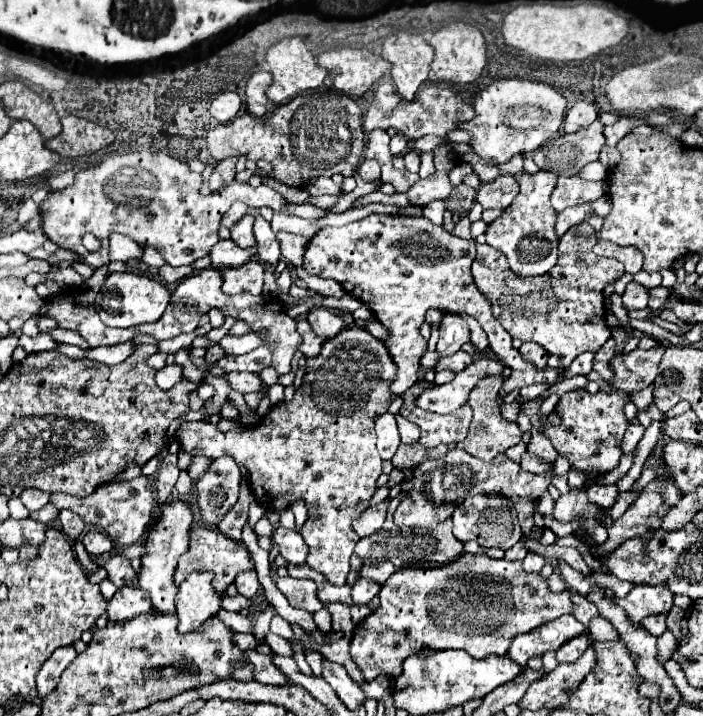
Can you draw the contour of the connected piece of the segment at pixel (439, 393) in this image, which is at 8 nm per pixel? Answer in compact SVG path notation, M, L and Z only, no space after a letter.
M478 358L478 360L474 360L474 364L470 364L470 368L464 368L462 372L458 372L452 382L434 384L434 386L426 388L426 392L422 392L422 396L418 396L418 400L414 400L414 404L418 404L424 410L430 410L434 414L450 414L456 408L460 408L462 404L466 404L468 394L472 392L472 388L478 384L480 378L484 378L488 374L500 374L502 368L504 368L504 364L498 360Z

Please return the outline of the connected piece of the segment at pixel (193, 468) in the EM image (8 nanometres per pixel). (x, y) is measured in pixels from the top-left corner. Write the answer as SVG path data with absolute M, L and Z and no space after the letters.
M194 458L192 464L188 466L188 474L190 474L194 480L198 480L198 478L206 472L206 468L210 468L210 460L206 460L206 458Z

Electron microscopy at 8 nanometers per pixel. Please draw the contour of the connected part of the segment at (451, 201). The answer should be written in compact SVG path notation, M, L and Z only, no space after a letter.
M458 184L458 186L454 186L452 194L444 200L446 208L454 214L466 214L466 212L470 212L470 208L474 204L474 194L476 194L474 188L470 188L466 184Z

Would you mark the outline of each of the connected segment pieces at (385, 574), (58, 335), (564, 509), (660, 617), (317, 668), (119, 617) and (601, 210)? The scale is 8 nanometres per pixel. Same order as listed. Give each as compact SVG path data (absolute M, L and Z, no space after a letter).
M382 562L382 564L376 564L376 566L364 566L360 570L360 576L362 578L370 578L378 584L384 584L392 574L394 574L394 564L392 562Z
M52 328L48 330L50 336L54 336L54 340L58 342L66 342L66 344L74 344L74 346L82 346L82 348L90 348L88 342L84 342L84 338L80 338L78 332L72 330L62 330L62 328Z
M584 488L582 490L570 490L570 494L560 496L556 500L554 518L560 520L560 522L572 522L576 516L584 516L586 518L586 526L592 528L596 524L594 522L596 510L598 510L598 506L588 502Z
M656 614L656 616L648 616L640 622L646 630L650 630L654 636L662 636L666 630L666 614Z
M308 650L308 652L306 652L306 660L308 660L308 664L312 666L314 676L322 676L322 668L324 668L324 658L322 658L322 654L316 654L314 650Z
M124 586L120 588L112 600L108 602L108 620L110 622L122 622L130 620L138 614L148 614L152 612L150 596L134 586Z
M603 196L602 198L590 202L589 204L592 206L594 212L603 218L605 218L609 214L612 208L612 204L608 196Z

